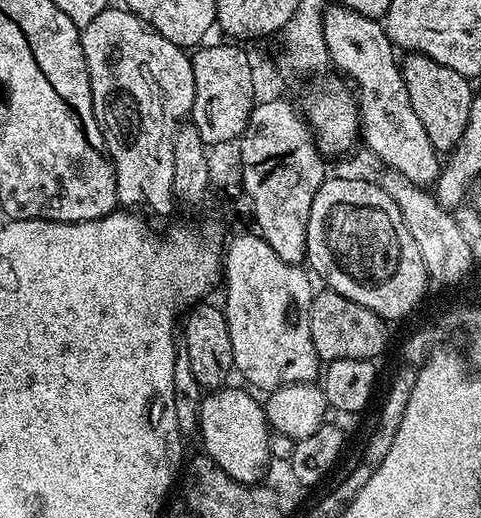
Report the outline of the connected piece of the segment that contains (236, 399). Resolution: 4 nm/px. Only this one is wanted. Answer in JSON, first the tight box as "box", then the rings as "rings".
{"box":[198,386,271,485],"rings":[[[224,386],[208,391],[199,407],[198,439],[203,439],[202,451],[212,459],[221,470],[229,474],[229,478],[239,483],[258,485],[267,472],[267,464],[271,459],[271,437],[267,427],[267,415],[263,413],[263,405],[250,396],[246,387],[231,388]]]}

